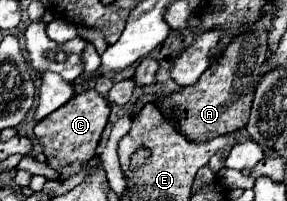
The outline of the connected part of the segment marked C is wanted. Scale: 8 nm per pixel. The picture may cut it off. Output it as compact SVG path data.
M86 90L72 96L64 106L60 106L34 126L34 138L42 146L48 166L60 174L58 180L66 180L68 176L80 174L84 166L92 160L102 130L108 124L108 116L110 116L108 100L100 96L96 90Z

